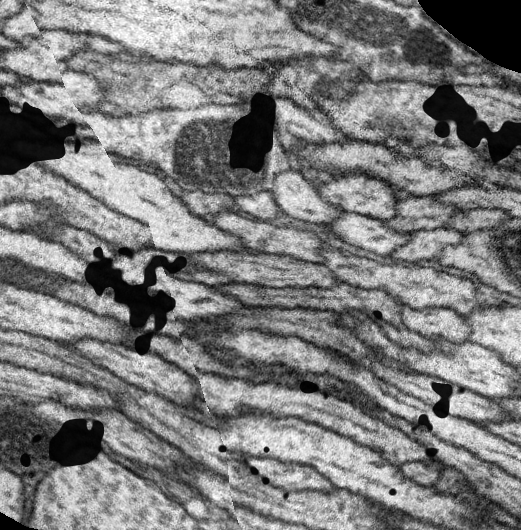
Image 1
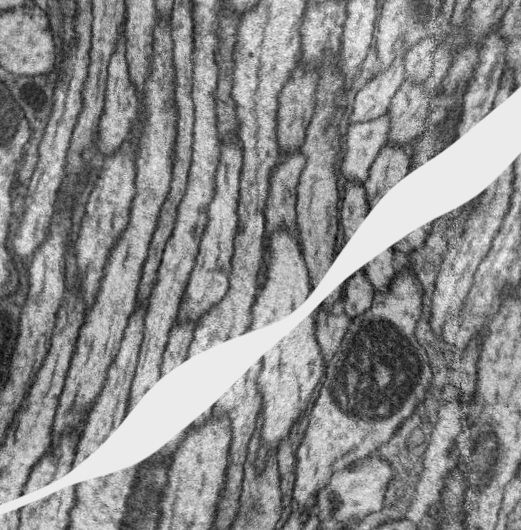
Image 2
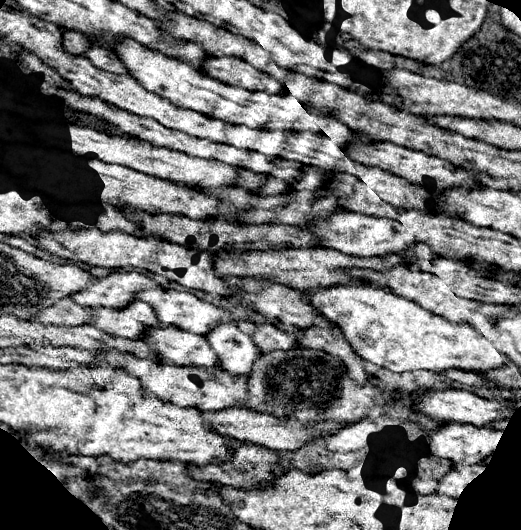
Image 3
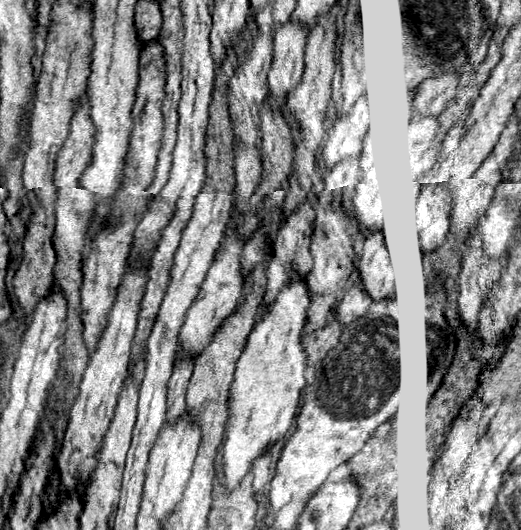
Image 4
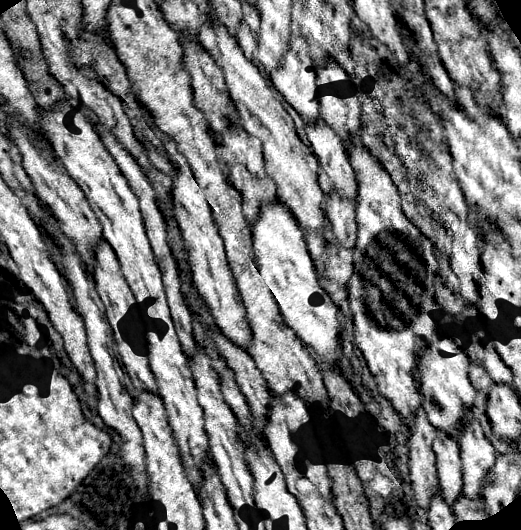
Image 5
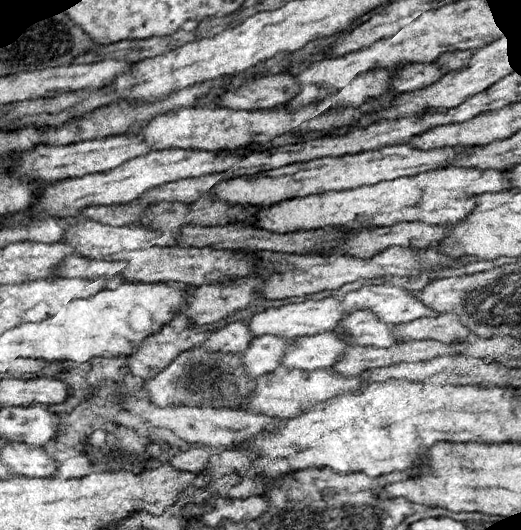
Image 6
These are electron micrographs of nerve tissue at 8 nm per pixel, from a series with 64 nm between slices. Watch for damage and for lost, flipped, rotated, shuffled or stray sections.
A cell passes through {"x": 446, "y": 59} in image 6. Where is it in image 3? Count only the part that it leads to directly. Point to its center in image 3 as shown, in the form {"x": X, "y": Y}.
{"x": 74, "y": 44}

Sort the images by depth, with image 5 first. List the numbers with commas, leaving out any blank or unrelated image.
5, 2, 4, 1, 3, 6

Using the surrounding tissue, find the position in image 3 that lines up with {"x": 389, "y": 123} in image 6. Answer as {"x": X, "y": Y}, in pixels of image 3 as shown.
{"x": 144, "y": 113}

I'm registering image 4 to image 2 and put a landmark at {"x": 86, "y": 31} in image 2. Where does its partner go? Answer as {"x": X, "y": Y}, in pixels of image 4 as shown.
{"x": 39, "y": 65}

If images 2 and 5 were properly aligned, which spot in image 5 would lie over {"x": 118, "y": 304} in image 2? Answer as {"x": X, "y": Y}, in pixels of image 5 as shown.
{"x": 186, "y": 398}

